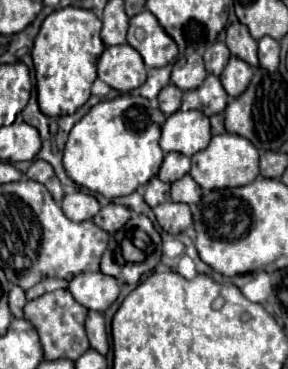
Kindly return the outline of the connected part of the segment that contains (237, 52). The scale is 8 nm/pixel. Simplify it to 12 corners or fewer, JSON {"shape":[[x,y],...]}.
{"shape":[[234,22],[226,30],[230,52],[258,64],[258,44],[248,28]]}

